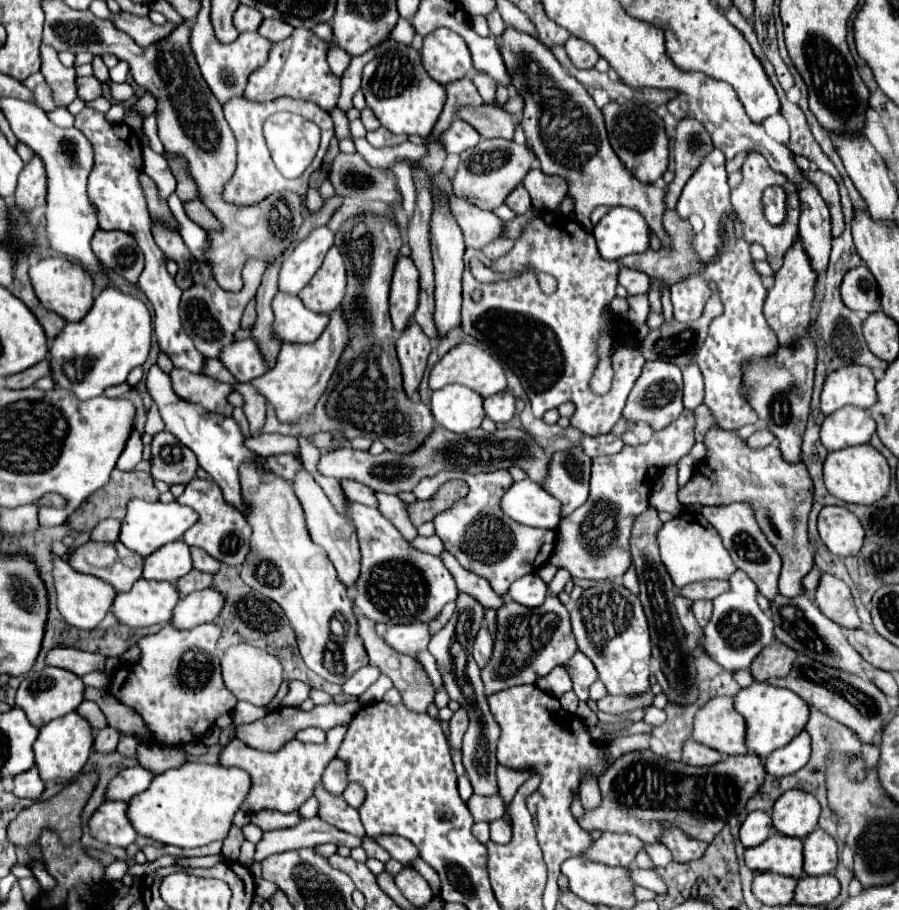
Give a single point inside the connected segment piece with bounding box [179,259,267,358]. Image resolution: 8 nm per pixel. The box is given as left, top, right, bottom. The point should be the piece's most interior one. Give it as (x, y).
(211, 316)

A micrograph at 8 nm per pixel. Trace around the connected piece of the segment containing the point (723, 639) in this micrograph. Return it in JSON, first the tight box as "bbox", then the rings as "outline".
{"bbox":[701,570,773,670],"outline":[[[739,570],[739,580],[729,580],[729,590],[713,600],[713,616],[705,626],[705,636],[701,640],[709,658],[719,662],[727,670],[749,668],[751,660],[773,640],[773,620],[757,604],[757,586],[745,572]]]}

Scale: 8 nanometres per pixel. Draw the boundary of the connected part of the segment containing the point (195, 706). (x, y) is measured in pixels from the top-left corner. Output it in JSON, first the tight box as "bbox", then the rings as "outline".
{"bbox":[109,624,237,746],"outline":[[[201,624],[191,630],[175,630],[173,626],[163,626],[157,634],[143,636],[137,646],[141,648],[141,658],[135,664],[123,664],[111,678],[109,692],[121,704],[133,708],[145,722],[151,742],[161,746],[187,746],[195,742],[201,734],[215,724],[221,714],[231,714],[237,706],[237,698],[225,688],[219,668],[219,656],[215,654],[215,644],[221,630],[213,624]]]}

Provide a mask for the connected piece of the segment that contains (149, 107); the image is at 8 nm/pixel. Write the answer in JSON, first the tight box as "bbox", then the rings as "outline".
{"bbox":[137,92,157,116],"outline":[[[145,92],[145,94],[143,94],[143,98],[139,98],[139,100],[137,100],[137,108],[139,108],[145,116],[149,116],[151,112],[155,112],[155,108],[157,108],[155,104],[157,104],[157,102],[153,100],[153,94],[149,94],[149,92]]]}

